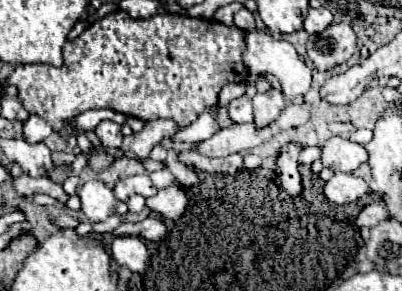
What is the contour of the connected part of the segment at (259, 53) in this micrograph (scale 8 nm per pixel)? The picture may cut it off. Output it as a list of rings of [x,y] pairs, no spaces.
[[[251,30],[251,32],[247,32],[247,48],[245,48],[242,58],[250,73],[270,73],[277,76],[281,83],[283,96],[287,100],[301,98],[311,86],[311,68],[299,58],[297,50],[285,40],[273,40],[265,32]]]

